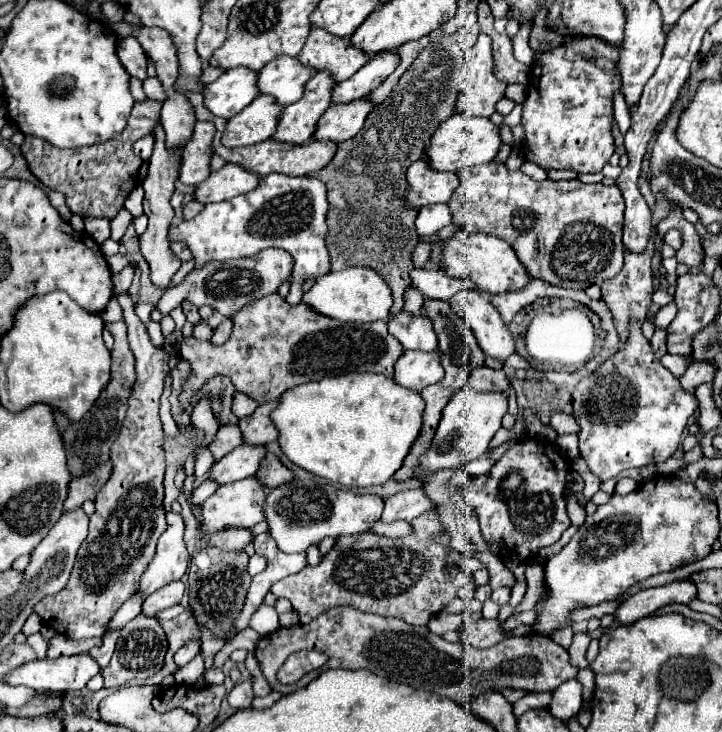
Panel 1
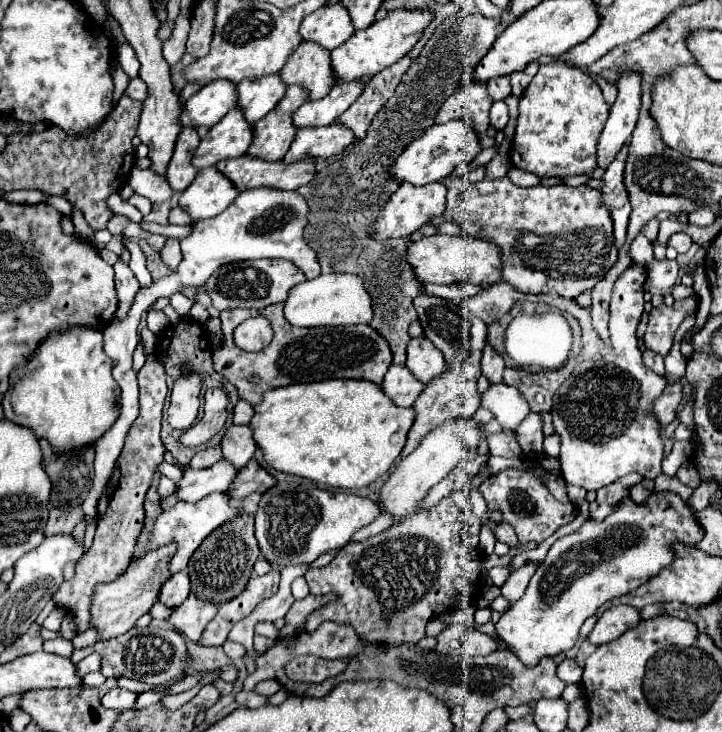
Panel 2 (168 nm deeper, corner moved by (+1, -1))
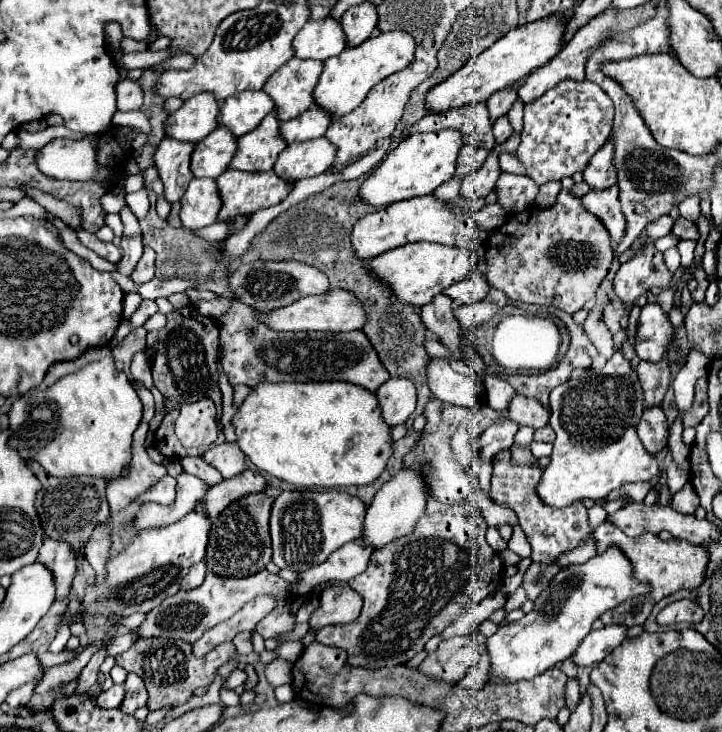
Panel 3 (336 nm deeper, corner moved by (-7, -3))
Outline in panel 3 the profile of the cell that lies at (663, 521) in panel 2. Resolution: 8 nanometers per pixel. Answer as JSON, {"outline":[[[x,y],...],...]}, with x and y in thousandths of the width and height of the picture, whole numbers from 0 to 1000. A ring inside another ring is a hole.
{"outline":[[[843,747],[835,758],[824,758],[807,772],[788,772],[771,783],[763,799],[747,813],[735,837],[719,848],[694,854],[688,865],[675,873],[675,892],[680,903],[675,933],[713,933],[749,922],[796,892],[832,837],[855,829],[866,818],[896,810],[899,799],[885,796],[874,786],[874,769],[855,747]]]}

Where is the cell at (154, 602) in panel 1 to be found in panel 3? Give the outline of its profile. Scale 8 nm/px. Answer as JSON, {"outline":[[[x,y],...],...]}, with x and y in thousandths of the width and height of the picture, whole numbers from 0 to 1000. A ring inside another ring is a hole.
{"outline":[[[270,769],[270,775],[262,777],[262,783],[256,786],[253,796],[251,796],[251,805],[267,805],[267,802],[276,802],[284,791],[284,769]]]}

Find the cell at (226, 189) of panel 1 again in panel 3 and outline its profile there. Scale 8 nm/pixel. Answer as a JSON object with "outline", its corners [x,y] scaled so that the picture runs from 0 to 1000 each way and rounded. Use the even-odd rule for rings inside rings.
{"outline":[[[267,245],[251,269],[251,307],[265,316],[281,313],[301,302],[303,286],[306,269],[301,264],[298,245]]]}

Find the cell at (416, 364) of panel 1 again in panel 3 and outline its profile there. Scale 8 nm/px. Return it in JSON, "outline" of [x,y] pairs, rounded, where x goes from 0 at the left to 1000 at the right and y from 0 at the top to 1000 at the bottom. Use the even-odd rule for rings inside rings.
{"outline":[[[539,518],[522,531],[522,548],[528,556],[530,575],[539,583],[561,578],[564,570],[575,561],[575,529],[566,518]]]}

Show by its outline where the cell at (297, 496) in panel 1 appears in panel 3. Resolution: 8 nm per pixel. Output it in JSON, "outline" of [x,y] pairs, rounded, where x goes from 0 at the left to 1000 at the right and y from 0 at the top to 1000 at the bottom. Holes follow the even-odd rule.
{"outline":[[[392,671],[375,695],[378,769],[409,783],[447,769],[461,753],[500,734],[506,687],[472,671]]]}

